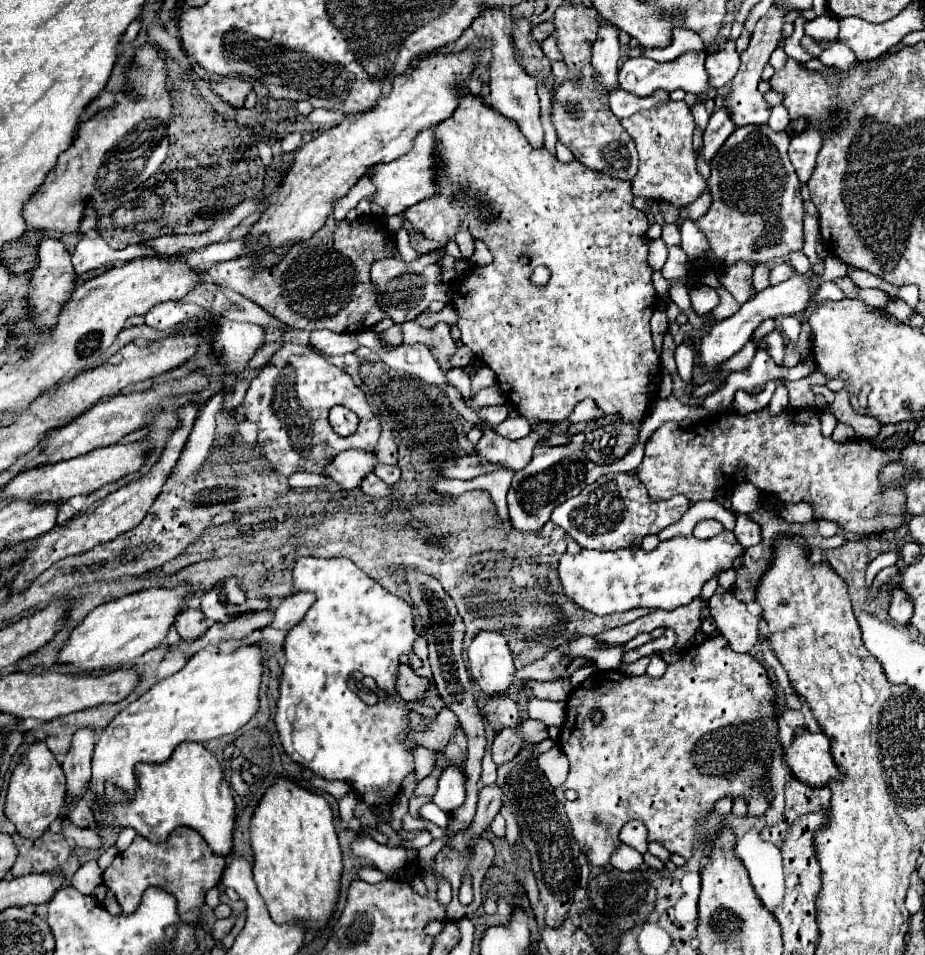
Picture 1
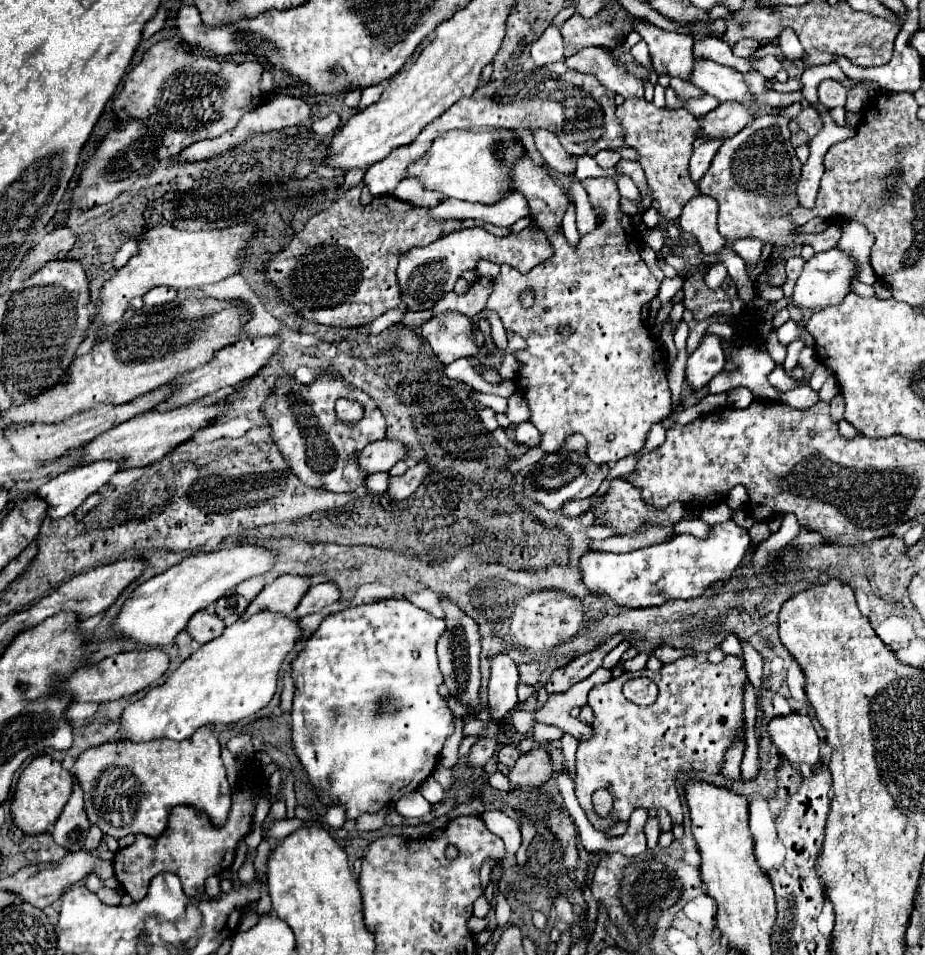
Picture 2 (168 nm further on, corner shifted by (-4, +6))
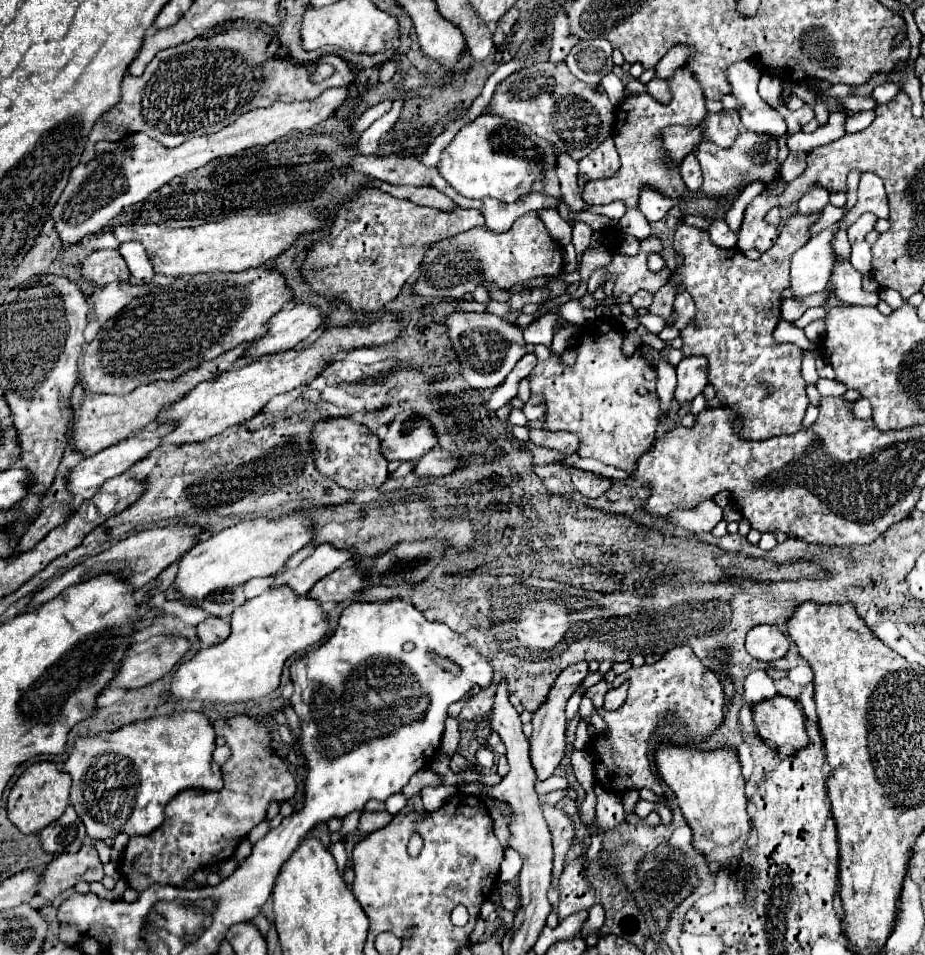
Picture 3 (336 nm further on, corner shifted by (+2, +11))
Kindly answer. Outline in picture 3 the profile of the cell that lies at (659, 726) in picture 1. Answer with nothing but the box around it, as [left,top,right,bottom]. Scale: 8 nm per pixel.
[585,646,725,796]

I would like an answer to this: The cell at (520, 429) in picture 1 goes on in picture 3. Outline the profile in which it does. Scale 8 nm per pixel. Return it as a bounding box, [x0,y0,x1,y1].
[529,428,579,452]

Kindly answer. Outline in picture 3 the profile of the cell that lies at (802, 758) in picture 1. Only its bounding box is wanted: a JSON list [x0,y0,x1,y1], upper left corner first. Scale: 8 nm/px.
[753,696,805,750]

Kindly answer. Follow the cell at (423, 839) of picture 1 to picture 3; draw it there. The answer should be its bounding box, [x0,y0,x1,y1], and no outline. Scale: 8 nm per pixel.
[247,818,270,844]

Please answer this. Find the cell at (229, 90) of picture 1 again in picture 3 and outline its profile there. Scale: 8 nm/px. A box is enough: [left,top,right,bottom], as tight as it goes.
[81,24,359,162]

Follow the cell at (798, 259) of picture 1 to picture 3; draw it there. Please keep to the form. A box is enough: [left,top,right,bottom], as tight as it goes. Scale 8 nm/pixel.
[811,204,847,236]

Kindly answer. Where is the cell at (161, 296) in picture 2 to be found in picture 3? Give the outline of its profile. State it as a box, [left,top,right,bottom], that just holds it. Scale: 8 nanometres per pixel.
[119,242,153,282]

